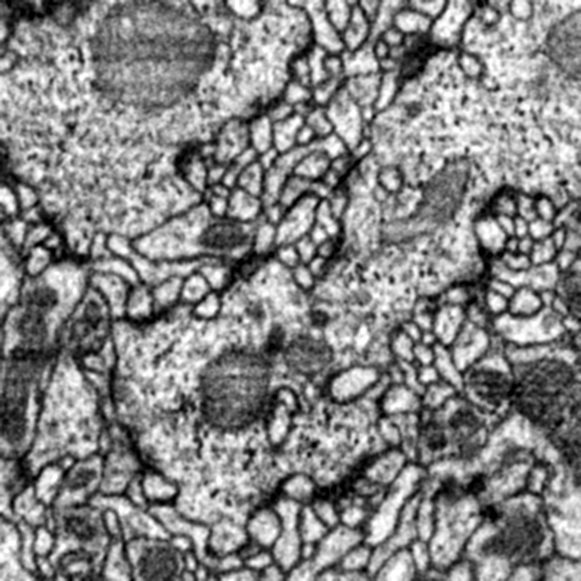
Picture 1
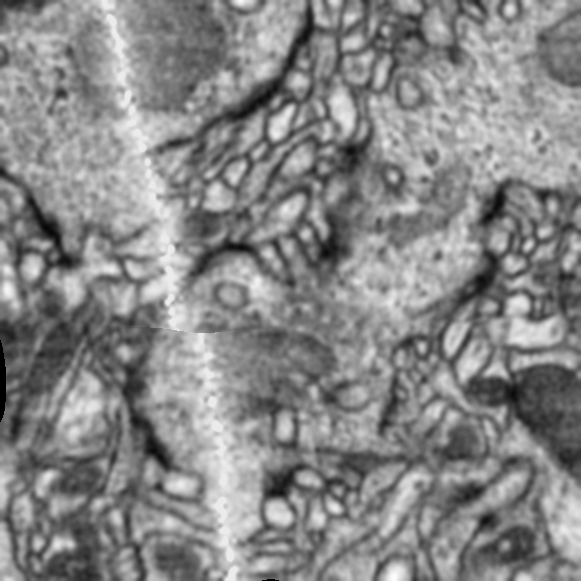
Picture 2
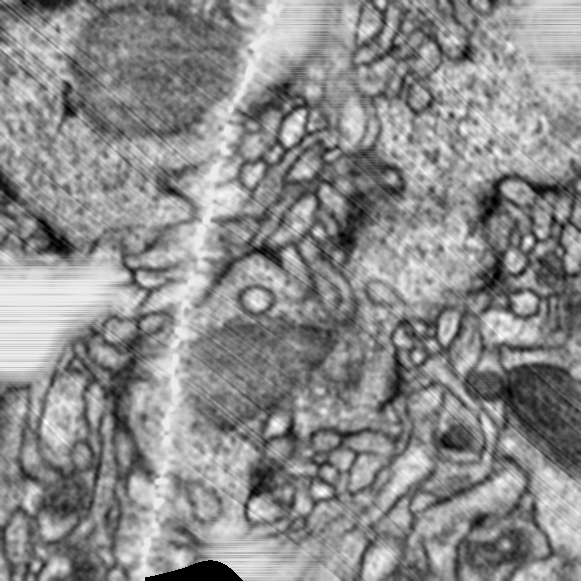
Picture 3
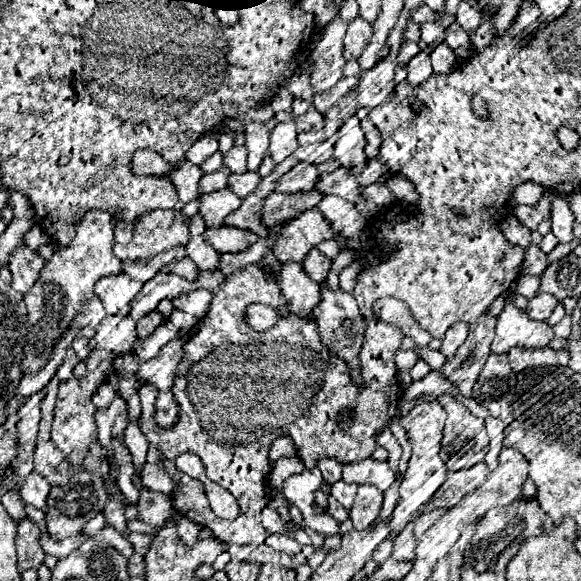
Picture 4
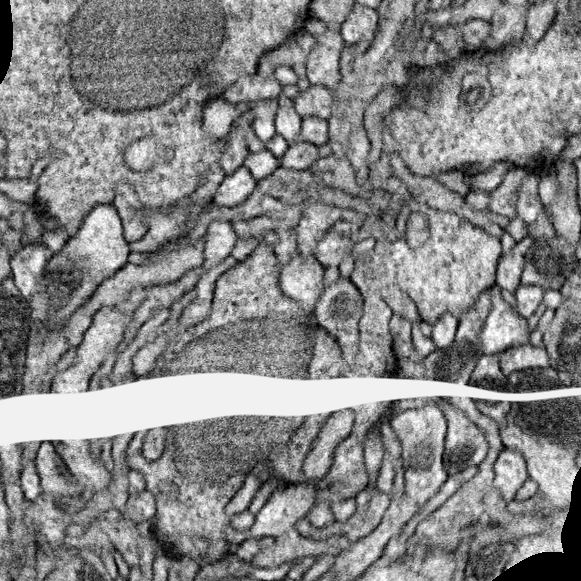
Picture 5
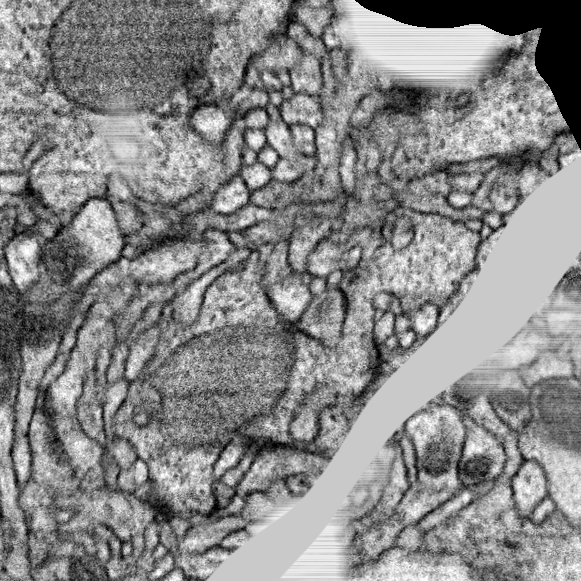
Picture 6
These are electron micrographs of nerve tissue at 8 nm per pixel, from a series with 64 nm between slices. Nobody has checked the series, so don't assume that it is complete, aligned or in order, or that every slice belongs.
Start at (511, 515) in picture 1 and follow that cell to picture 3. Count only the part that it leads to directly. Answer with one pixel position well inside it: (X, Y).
(500, 544)

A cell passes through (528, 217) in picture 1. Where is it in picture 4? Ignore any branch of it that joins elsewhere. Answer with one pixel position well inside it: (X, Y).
(528, 193)

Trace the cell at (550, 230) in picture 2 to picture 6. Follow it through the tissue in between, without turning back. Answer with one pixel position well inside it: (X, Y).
(504, 198)

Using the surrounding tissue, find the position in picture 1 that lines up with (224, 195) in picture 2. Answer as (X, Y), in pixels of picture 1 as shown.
(246, 202)

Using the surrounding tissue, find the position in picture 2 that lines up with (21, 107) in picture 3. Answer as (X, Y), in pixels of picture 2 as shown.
(13, 91)

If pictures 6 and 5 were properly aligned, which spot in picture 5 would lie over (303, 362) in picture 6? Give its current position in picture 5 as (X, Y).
(319, 359)

